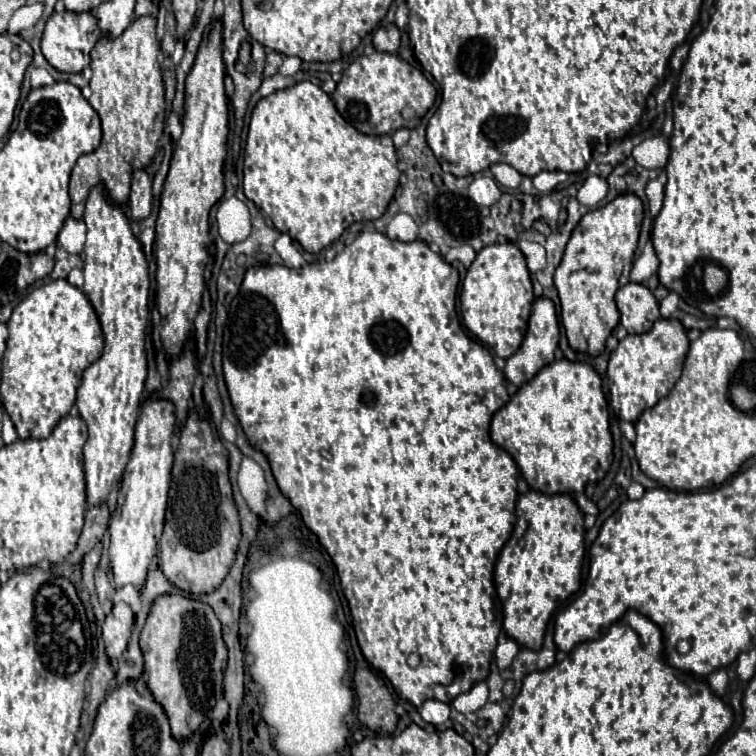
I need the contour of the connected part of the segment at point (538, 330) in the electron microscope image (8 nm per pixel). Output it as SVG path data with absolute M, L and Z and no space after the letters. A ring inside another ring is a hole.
M540 297L534 301L532 315L528 321L528 331L526 331L526 337L524 337L520 349L516 351L516 355L512 355L506 361L506 367L504 367L506 381L514 383L516 387L522 387L524 383L528 383L528 379L534 379L536 371L540 371L540 367L544 367L544 363L552 363L556 347L558 347L558 339L560 339L560 329L558 329L554 303L546 297Z

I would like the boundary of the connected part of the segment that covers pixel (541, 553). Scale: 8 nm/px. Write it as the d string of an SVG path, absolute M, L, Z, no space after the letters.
M530 491L518 497L516 527L494 567L496 595L502 601L504 631L520 647L540 651L546 625L560 603L580 587L584 559L584 515L570 495L540 495Z

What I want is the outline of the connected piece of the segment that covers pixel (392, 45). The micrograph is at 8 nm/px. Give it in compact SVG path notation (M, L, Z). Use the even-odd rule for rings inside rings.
M394 23L378 27L378 31L374 33L374 47L378 51L396 53L398 47L400 47L400 31L398 31L398 27Z

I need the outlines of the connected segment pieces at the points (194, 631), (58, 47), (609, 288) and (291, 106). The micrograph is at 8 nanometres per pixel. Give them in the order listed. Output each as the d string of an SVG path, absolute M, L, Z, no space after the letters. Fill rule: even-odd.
M164 593L150 607L140 633L140 647L148 673L148 687L164 711L168 711L172 733L180 739L190 735L210 715L222 693L228 653L224 651L220 635L220 621L210 605L180 593Z
M68 11L54 13L48 19L42 35L42 53L56 71L76 75L76 73L82 73L84 67L88 67L90 63L88 53L94 49L98 39L100 39L100 29L96 27L96 19L92 13L84 13L84 15L72 15Z
M622 195L612 203L586 213L572 231L562 263L554 273L554 285L562 305L562 323L568 343L578 353L588 353L592 357L604 353L606 337L620 321L614 293L630 281L642 217L642 201L636 195Z
M300 81L294 87L276 91L264 99L258 101L258 105L252 111L252 119L250 119L250 127L248 127L248 139L246 139L246 147L244 147L244 195L266 215L272 219L274 227L280 233L290 235L294 241L298 241L302 245L304 251L308 253L318 253L324 247L328 247L330 243L334 243L344 229L348 229L352 223L356 221L374 221L380 219L382 213L386 211L390 199L394 197L396 185L398 185L398 157L396 157L396 149L392 145L392 139L388 135L380 135L380 137L370 137L370 135L362 135L358 133L350 123L346 123L342 119L342 115L336 111L330 95L326 95L318 85L310 83L310 81Z

